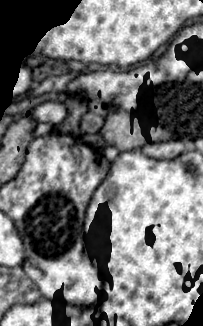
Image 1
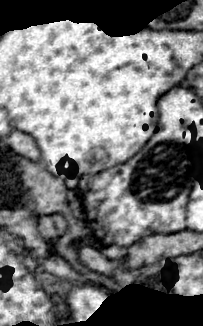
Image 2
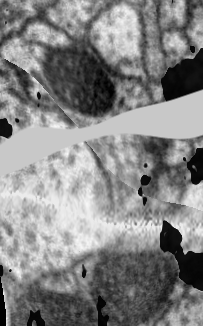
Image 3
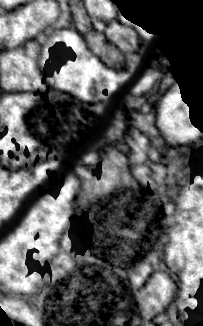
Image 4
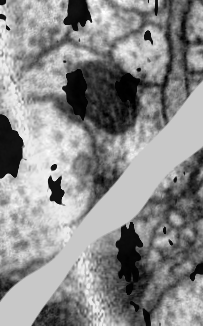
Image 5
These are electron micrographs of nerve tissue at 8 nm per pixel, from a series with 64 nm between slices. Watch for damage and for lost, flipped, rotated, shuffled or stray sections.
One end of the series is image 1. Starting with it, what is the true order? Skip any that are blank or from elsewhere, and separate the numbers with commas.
1, 2, 5, 3, 4

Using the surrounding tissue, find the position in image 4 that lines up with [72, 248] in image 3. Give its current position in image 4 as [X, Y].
[51, 231]

